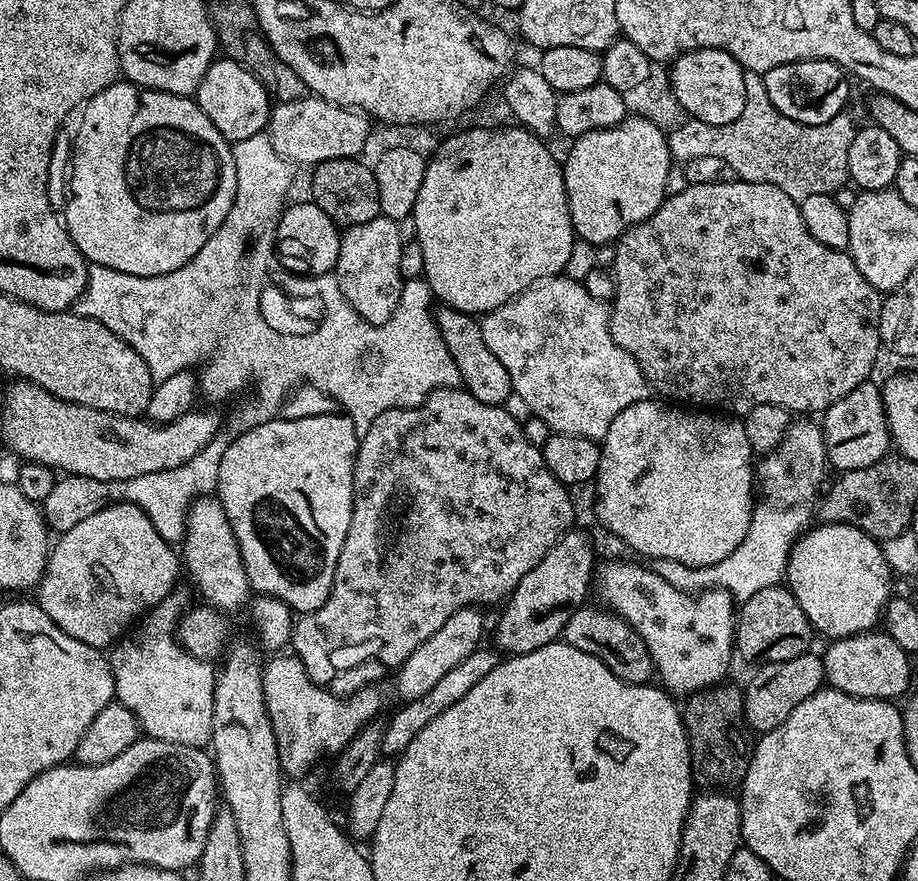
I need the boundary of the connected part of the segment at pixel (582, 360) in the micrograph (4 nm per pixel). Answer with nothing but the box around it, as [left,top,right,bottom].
[480,274,649,441]

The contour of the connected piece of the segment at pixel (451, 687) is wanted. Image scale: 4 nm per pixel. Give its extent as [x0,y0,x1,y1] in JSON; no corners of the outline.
[380,646,498,757]

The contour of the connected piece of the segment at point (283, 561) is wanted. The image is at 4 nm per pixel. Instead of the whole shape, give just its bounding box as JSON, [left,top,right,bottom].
[215,414,360,614]

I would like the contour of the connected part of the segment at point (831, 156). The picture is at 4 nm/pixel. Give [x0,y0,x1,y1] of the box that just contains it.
[667,71,856,202]

